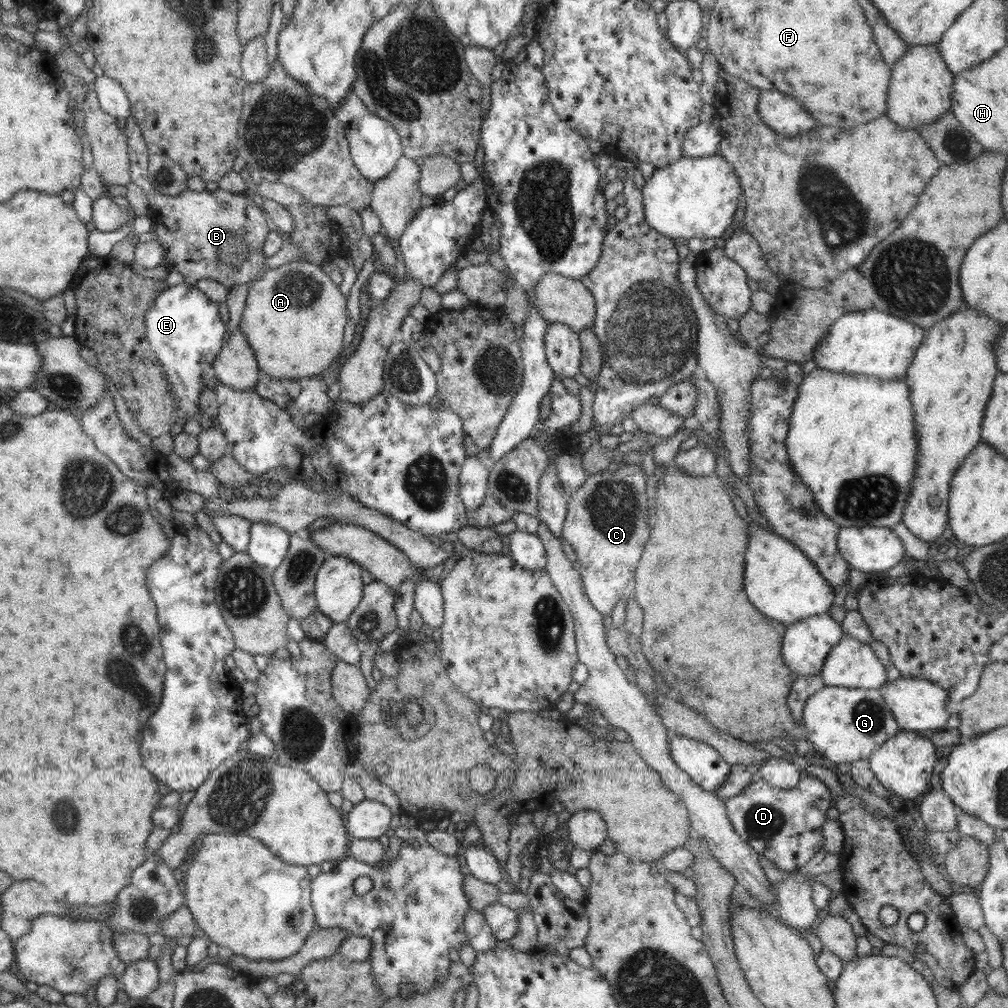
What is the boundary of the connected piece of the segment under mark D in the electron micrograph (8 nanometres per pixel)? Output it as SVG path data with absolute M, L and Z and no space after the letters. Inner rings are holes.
M814 771L811 774L802 774L796 788L790 789L771 787L764 779L757 777L738 796L726 800L725 807L734 830L746 844L751 845L768 861L771 860L780 870L795 872L797 868L806 866L823 849L822 825L826 822L826 811L832 805L832 797L831 790L822 781L821 773Z

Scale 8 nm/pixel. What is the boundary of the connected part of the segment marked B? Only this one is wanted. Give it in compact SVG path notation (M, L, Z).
M132 115L126 119L126 125L122 131L127 138L131 182L138 185L148 198L150 227L155 232L157 242L164 250L164 257L162 257L164 266L170 270L176 268L188 284L195 284L200 279L212 279L232 289L235 286L248 284L252 280L259 279L266 269L264 263L268 257L264 253L264 244L266 244L266 238L270 234L270 229L268 229L266 213L262 210L258 198L247 193L227 192L220 188L214 191L204 190L203 192L187 189L178 196L160 193L153 188L147 178L150 152L143 139L139 124L135 118L132 118Z

